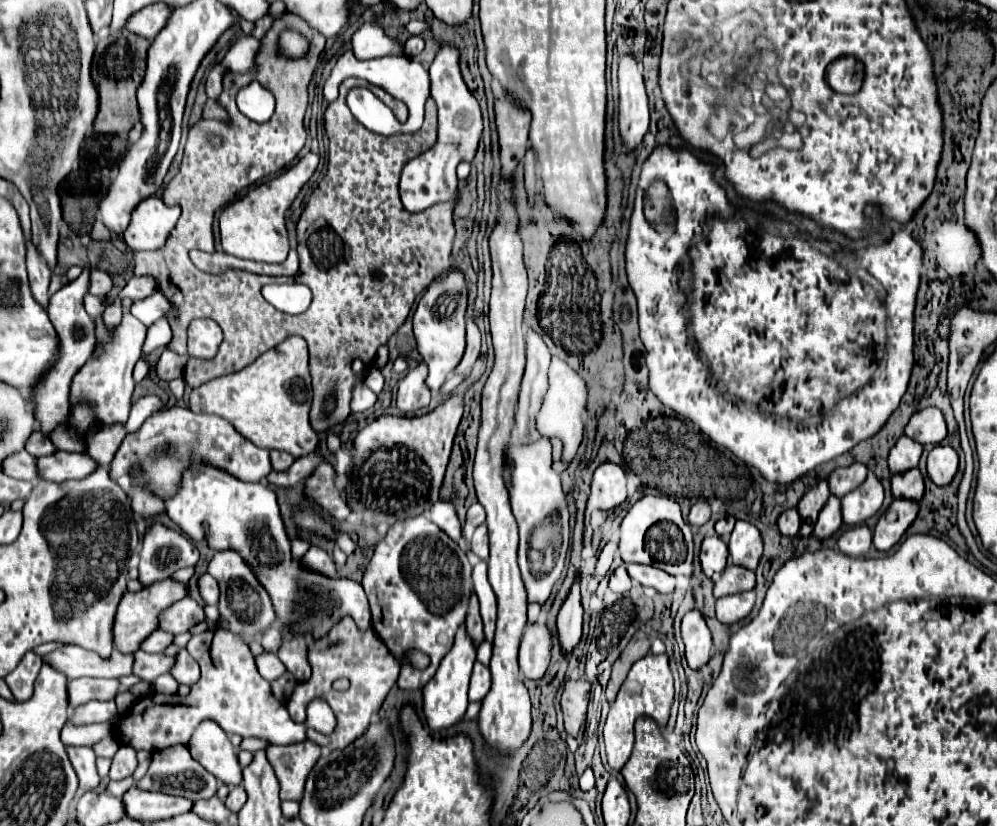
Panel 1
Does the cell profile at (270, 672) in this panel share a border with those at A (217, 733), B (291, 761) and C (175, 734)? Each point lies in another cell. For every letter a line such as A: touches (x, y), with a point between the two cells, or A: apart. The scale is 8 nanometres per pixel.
A: apart
B: apart
C: touches (260, 673)

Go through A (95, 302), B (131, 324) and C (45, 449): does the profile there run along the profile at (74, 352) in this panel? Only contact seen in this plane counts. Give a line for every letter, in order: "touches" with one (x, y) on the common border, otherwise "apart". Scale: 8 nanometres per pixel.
A: touches (86, 309)
B: touches (74, 376)
C: touches (42, 430)

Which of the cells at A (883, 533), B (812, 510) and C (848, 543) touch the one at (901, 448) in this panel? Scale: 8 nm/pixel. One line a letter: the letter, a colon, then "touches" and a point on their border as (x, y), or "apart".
A: apart
B: apart
C: apart

